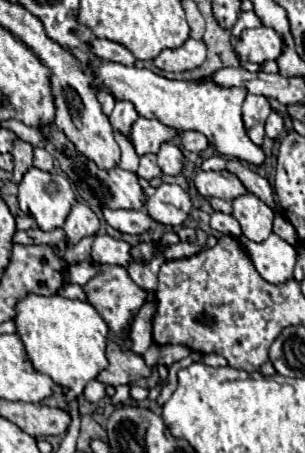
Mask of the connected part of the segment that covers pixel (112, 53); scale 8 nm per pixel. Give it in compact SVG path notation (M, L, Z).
M92 38L90 42L90 50L104 58L104 60L114 60L114 62L120 62L124 66L134 66L136 58L132 56L132 52L128 48L124 48L122 44L118 42L112 42L112 40L100 40L100 38Z

